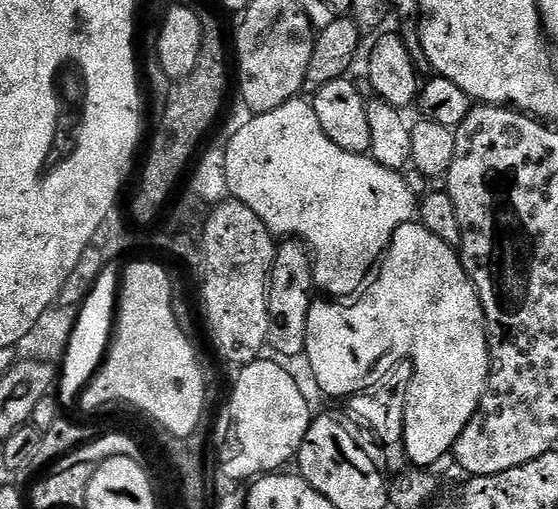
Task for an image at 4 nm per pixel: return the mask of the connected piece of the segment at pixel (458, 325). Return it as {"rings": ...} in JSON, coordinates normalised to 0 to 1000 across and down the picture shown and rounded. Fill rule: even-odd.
{"rings":[[[744,432],[729,434],[726,442],[713,446],[713,454],[706,454],[703,479],[690,489],[688,503],[681,507],[670,542],[658,554],[651,574],[629,595],[595,595],[590,607],[581,607],[573,587],[561,589],[552,613],[548,646],[548,682],[545,684],[545,694],[548,703],[552,701],[552,717],[559,723],[559,741],[566,747],[568,760],[588,780],[622,784],[634,778],[636,772],[647,772],[651,764],[663,760],[672,750],[672,737],[681,731],[681,709],[710,709],[710,701],[724,701],[724,694],[738,694],[738,701],[746,701],[746,727],[742,727],[740,745],[733,756],[733,774],[746,776],[746,772],[753,772],[754,788],[746,796],[746,811],[733,809],[724,831],[724,857],[720,861],[724,890],[746,912],[740,916],[769,917],[783,910],[792,894],[815,884],[821,855],[832,845],[835,831],[842,831],[842,823],[851,815],[855,800],[860,798],[867,766],[875,762],[876,705],[875,648],[867,629],[867,605],[849,556],[839,546],[839,536],[832,530],[828,515],[824,515],[824,499],[812,483],[792,477],[792,470],[785,470],[785,462],[771,456],[762,442],[754,442]]]}

